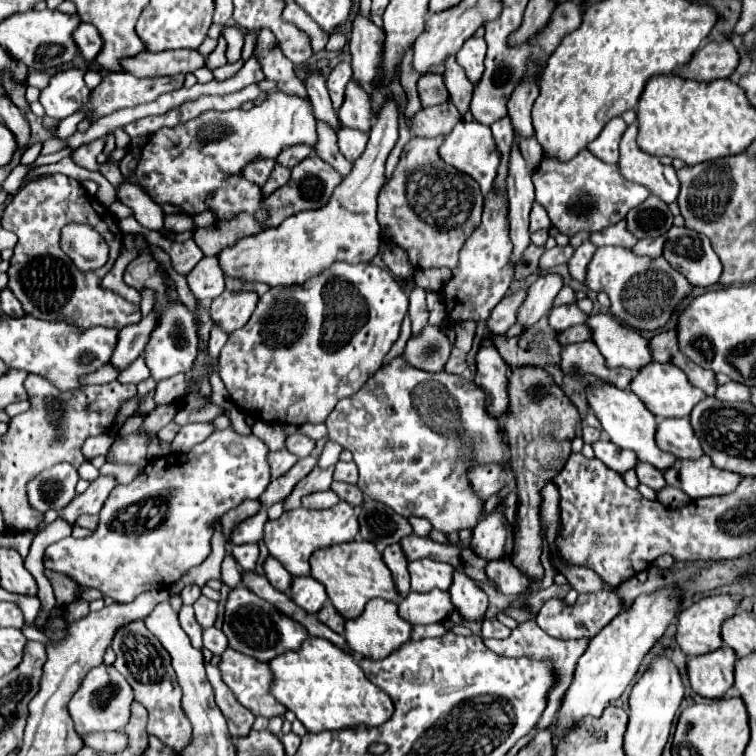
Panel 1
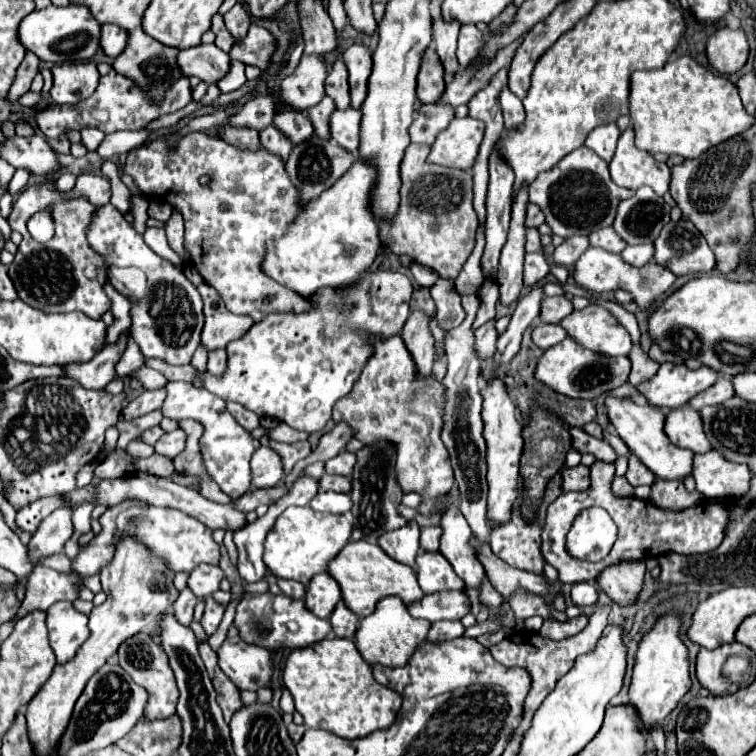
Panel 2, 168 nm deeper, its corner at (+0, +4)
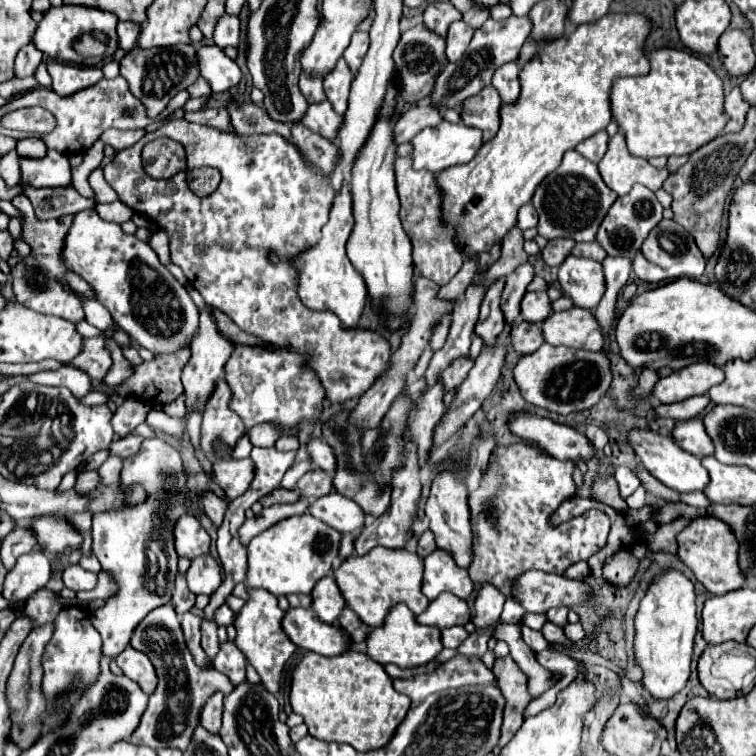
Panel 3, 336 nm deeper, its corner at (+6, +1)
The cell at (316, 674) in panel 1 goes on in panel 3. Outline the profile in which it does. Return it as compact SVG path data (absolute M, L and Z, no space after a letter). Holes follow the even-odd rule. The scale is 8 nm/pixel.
M348 651L338 657L308 653L292 671L290 705L294 713L304 717L310 735L322 741L348 743L356 751L366 753L386 747L400 721L404 721L410 703L408 695L392 687L392 677L388 677L384 667L366 653Z

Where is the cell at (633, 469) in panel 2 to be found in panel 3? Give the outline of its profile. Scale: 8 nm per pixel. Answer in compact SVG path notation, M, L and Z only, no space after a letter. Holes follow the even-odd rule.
M616 467L614 479L616 479L616 483L618 483L620 497L624 497L624 499L626 499L628 495L632 495L632 493L640 487L640 481L638 481L636 473L630 471L628 467Z

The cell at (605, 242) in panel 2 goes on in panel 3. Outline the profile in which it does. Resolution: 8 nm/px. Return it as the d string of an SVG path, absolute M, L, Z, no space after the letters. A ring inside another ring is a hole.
M592 241L592 243L576 243L574 245L574 249L570 251L572 255L582 255L582 257L590 257L590 259L594 259L594 261L604 261L604 257L606 257L606 253L604 253L604 249L596 243L596 241Z

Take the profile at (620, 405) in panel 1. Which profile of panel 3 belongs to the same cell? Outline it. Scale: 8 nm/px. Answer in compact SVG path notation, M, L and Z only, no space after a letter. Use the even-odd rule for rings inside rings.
M634 429L634 431L630 431L628 437L630 437L630 443L632 443L640 463L650 471L650 475L654 475L666 487L670 487L678 493L692 493L692 491L702 491L708 485L708 471L702 467L700 457L680 449L670 435L654 433L650 429Z

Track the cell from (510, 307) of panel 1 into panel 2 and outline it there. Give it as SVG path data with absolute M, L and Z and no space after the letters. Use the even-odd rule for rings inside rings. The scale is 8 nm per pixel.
M496 318L490 320L490 322L486 322L484 326L480 326L474 332L474 336L476 336L476 352L478 352L480 360L484 360L484 358L488 358L488 356L494 354L494 346L498 342L498 332L496 332L494 324L496 324Z

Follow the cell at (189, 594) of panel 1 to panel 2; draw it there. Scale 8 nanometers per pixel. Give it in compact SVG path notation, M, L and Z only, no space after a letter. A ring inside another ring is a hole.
M200 564L196 566L190 576L188 576L188 588L198 596L208 596L212 592L218 590L220 580L224 578L224 572L218 566L210 566L210 564Z

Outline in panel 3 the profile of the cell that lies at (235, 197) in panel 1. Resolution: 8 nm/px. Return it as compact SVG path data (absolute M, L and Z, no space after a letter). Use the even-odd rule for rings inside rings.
M176 119L162 125L154 133L146 133L136 145L118 151L114 159L104 165L104 177L124 205L128 205L134 213L148 217L152 223L158 225L158 229L166 231L172 263L184 271L190 285L194 285L194 289L204 297L208 305L224 311L242 331L264 341L272 341L280 347L290 345L292 351L306 355L308 363L320 377L320 383L324 383L326 397L332 403L346 403L348 399L360 397L372 387L376 377L388 369L390 345L382 335L358 327L342 329L340 319L332 311L312 311L300 301L296 293L298 271L294 267L294 257L304 253L304 249L312 247L320 239L320 229L328 223L334 189L330 187L328 177L324 177L320 171L308 165L308 161L304 161L304 155L296 149L292 141L284 139L278 133L224 133L200 123ZM158 137L172 137L184 145L188 169L206 165L216 167L222 173L220 187L208 197L198 197L188 189L184 171L176 173L170 179L152 179L150 175L146 175L146 171L142 169L140 147ZM270 251L280 257L278 265L268 263Z

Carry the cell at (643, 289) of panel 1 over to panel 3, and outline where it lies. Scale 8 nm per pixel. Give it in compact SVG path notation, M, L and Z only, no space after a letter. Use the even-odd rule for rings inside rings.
M568 255L558 271L558 283L576 307L594 311L604 293L602 265L592 259Z

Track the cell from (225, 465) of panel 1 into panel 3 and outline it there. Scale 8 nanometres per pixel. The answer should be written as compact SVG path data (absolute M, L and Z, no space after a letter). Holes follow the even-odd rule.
M180 517L174 529L174 537L176 537L176 551L180 557L186 555L194 559L198 555L208 553L210 537L196 517Z

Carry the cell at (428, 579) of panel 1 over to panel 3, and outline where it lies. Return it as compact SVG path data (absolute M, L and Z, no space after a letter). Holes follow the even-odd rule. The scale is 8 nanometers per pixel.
M436 549L424 559L422 591L428 599L436 599L444 591L468 599L474 591L474 583L470 581L468 571L456 565L456 561L452 561L452 553Z

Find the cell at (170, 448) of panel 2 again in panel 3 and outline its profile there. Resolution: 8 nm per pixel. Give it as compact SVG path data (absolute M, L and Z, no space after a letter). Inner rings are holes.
M144 439L140 445L140 451L126 461L126 467L120 471L120 485L122 487L132 487L132 485L142 485L146 493L150 495L144 503L136 507L120 507L112 509L108 513L96 513L92 519L92 553L100 561L102 569L110 571L116 577L118 583L118 595L108 599L106 605L98 611L94 611L94 627L102 635L102 655L116 657L128 647L128 641L134 633L134 627L158 605L166 605L172 601L172 591L174 591L174 577L178 571L178 553L174 549L174 537L172 529L176 527L178 517L188 513L188 487L186 487L186 467L182 467L182 457L176 447L162 439Z

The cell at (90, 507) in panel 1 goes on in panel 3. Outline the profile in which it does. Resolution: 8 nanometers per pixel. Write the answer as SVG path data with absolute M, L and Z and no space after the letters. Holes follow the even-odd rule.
M40 547L32 549L32 553L22 555L16 567L6 575L4 581L4 599L8 599L10 609L18 611L20 603L24 603L32 593L44 587L50 579L50 561L42 553Z

